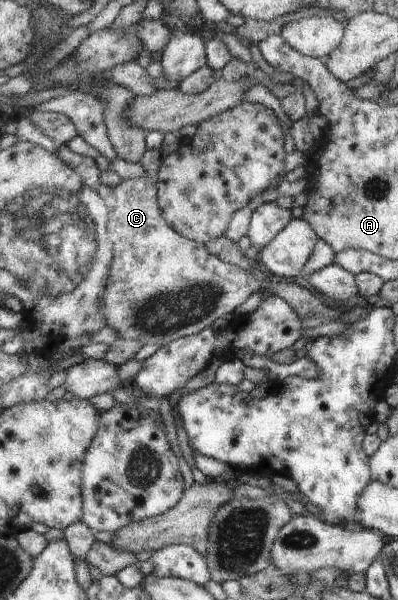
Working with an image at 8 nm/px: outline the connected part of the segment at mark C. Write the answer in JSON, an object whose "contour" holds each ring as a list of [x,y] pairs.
{"contour":[[[68,145],[59,146],[58,150],[66,166],[72,166],[76,172],[80,172],[86,186],[95,188],[111,210],[109,236],[115,245],[114,262],[110,266],[110,280],[106,282],[106,292],[102,298],[102,312],[120,339],[136,340],[142,345],[148,343],[164,346],[180,337],[196,334],[213,324],[218,317],[233,313],[248,296],[258,292],[266,294],[264,288],[269,280],[264,270],[258,270],[257,267],[242,270],[222,262],[212,253],[208,254],[202,243],[184,238],[169,226],[161,217],[161,209],[157,206],[157,187],[148,175],[120,180],[115,188],[103,186],[100,183],[102,172],[94,158],[74,153]]]}

